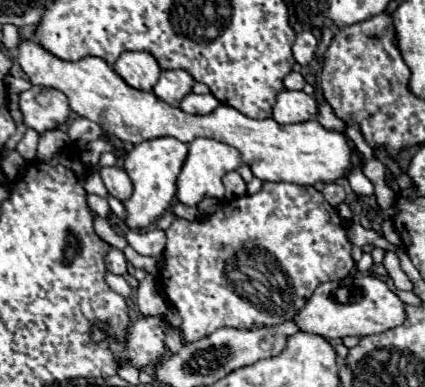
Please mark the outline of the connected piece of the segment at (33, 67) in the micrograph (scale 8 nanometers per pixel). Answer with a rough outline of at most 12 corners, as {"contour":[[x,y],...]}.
{"contour":[[17,49],[33,85],[137,145],[213,137],[261,181],[333,183],[363,157],[317,119],[189,115],[101,57]]}

